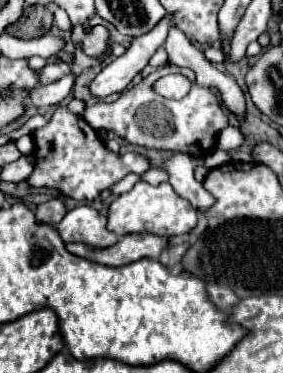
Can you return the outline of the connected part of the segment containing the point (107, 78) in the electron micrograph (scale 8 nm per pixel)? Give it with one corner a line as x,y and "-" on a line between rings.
166,16
148,34
134,38
130,48
126,50
126,54
120,58
114,58
110,64
106,64
102,68
102,72
92,80
92,84
90,84
92,98
108,98
116,92
126,90
126,86
132,82
132,78
138,72
142,72
142,68
148,64
148,60
156,52
156,48
164,44
168,28
170,28
170,16

